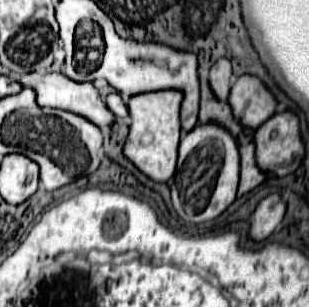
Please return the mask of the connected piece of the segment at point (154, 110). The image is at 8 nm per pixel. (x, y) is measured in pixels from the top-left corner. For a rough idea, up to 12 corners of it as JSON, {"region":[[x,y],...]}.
{"region":[[178,90],[132,96],[124,156],[152,182],[176,170]]}

